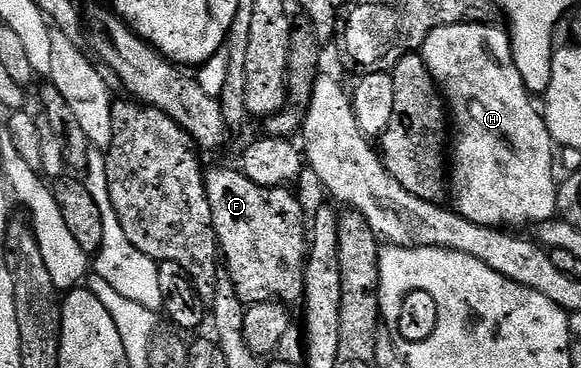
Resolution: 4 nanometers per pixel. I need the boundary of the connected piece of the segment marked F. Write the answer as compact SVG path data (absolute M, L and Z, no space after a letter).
M237 169L234 170L214 170L205 175L206 179L206 199L212 208L212 224L214 231L218 237L220 247L220 258L224 263L225 273L232 280L232 284L236 288L236 296L240 296L240 300L246 306L255 306L261 302L273 302L275 300L283 304L301 303L302 301L302 275L306 268L306 255L308 253L308 222L302 219L302 202L293 194L293 189L286 186L261 186L252 180L248 180L245 176L240 176Z

